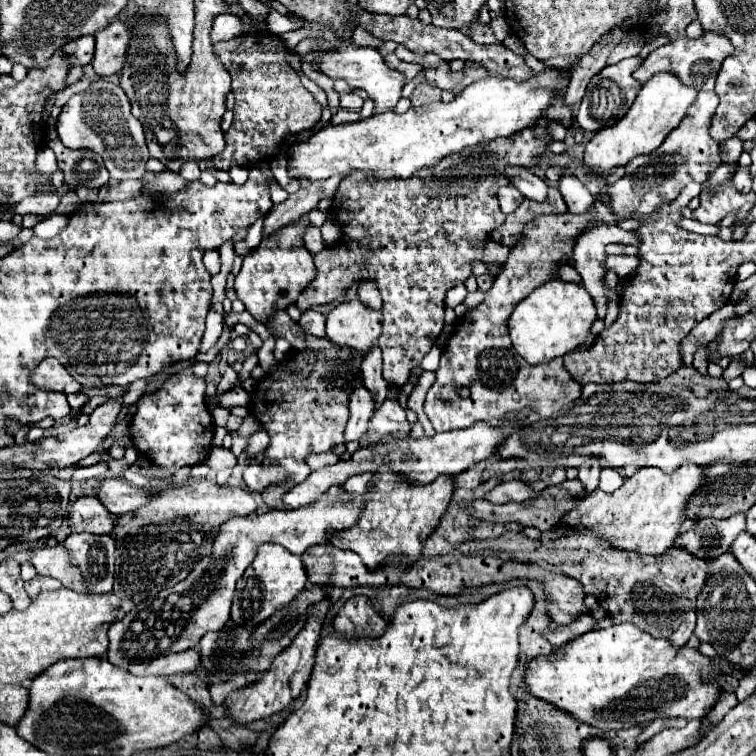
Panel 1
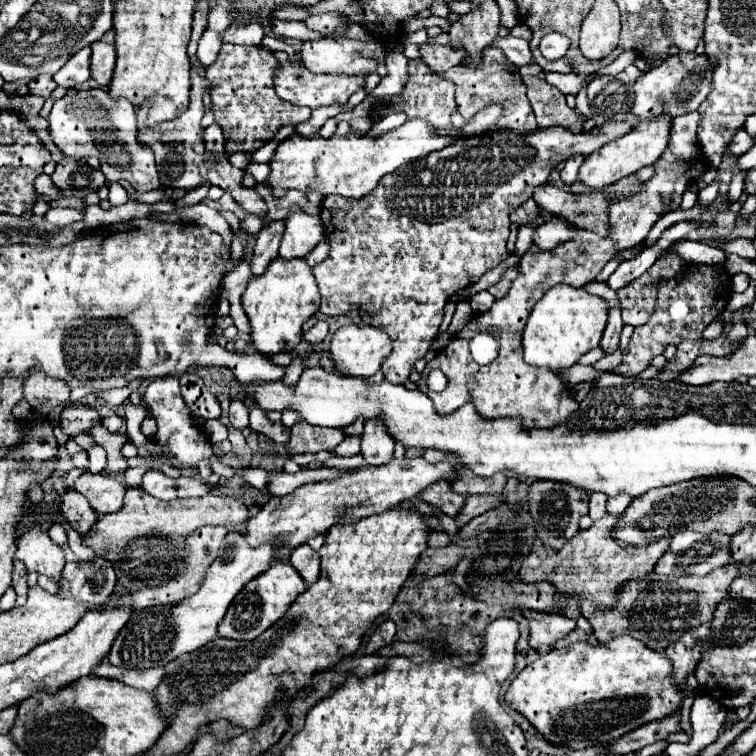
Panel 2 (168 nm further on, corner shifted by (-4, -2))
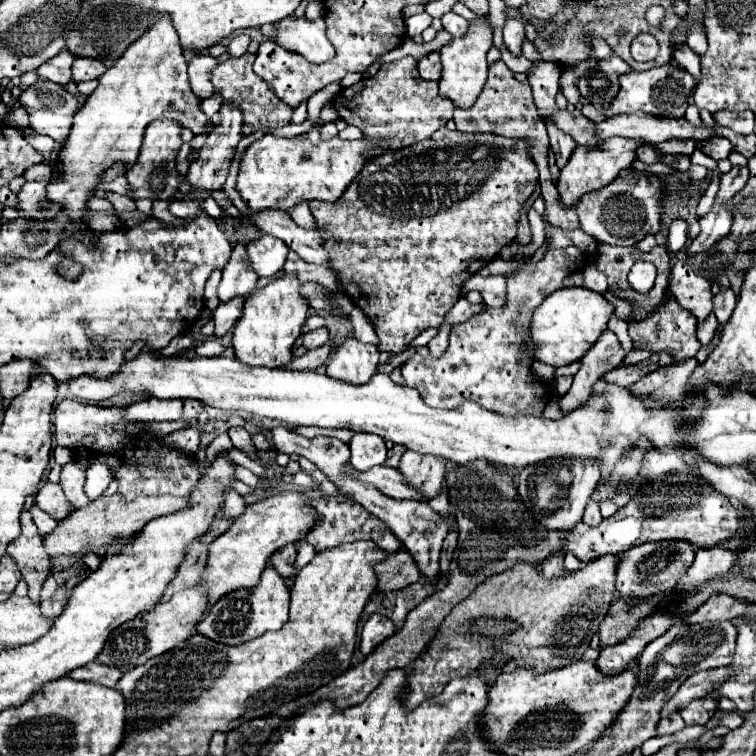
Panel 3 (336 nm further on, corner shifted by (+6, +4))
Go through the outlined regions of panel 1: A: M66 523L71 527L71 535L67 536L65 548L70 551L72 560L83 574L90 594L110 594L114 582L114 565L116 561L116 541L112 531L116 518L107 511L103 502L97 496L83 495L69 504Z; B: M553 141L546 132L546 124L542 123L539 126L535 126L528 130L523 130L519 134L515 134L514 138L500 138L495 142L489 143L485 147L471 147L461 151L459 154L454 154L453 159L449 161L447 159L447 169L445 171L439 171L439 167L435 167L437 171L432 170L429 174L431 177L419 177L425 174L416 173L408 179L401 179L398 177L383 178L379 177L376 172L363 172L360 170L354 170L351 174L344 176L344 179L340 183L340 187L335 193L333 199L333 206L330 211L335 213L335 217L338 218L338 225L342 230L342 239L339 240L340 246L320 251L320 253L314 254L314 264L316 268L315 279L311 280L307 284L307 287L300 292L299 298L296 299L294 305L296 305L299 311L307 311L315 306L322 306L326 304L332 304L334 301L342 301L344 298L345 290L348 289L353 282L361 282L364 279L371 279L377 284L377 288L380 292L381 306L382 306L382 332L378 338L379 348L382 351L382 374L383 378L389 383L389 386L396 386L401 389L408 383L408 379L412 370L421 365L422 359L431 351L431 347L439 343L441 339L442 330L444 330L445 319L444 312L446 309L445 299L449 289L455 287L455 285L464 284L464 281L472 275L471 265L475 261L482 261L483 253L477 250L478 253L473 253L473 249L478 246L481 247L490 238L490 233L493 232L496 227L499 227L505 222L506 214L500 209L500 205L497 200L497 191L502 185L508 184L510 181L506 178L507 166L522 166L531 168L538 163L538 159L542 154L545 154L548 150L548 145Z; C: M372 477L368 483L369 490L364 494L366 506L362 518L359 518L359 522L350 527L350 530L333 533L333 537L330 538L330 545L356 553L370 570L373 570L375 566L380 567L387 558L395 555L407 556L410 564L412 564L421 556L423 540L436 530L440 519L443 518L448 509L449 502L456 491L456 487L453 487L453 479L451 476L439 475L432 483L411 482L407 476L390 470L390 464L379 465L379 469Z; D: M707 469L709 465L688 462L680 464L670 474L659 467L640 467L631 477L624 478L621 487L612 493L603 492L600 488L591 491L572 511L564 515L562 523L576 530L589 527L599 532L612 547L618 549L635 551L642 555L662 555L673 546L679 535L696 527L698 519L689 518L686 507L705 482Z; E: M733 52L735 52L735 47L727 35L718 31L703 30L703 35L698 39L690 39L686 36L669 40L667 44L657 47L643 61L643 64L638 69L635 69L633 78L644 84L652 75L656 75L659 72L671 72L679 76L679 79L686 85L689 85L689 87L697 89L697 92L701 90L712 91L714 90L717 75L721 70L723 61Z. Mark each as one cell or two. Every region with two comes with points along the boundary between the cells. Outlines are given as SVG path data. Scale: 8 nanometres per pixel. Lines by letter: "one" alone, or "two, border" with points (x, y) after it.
A: two, border (72, 533), (84, 531), (96, 534), (111, 534)
B: one
C: one
D: one
E: one

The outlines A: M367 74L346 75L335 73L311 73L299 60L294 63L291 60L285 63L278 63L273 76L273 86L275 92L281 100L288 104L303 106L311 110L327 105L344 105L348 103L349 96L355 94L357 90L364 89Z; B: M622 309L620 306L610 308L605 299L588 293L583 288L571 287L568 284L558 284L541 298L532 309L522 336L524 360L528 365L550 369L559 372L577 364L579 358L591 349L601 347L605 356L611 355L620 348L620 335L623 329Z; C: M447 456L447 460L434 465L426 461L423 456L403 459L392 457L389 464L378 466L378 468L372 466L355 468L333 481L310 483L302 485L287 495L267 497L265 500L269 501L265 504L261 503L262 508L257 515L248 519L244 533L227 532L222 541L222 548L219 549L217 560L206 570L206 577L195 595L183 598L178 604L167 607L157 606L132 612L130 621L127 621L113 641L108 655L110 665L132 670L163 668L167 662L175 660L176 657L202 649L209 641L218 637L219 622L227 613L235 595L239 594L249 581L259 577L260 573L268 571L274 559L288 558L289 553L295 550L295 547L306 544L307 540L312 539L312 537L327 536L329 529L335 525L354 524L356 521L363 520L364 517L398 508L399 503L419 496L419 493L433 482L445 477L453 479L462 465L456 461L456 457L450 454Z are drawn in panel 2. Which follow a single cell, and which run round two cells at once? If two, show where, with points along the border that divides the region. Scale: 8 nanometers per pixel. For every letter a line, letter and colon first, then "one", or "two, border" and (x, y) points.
A: one
B: two, border (610, 308), (607, 314), (607, 322), (599, 341), (600, 344)
C: two, border (244, 533), (250, 546), (266, 543), (272, 545), (275, 548), (275, 558)

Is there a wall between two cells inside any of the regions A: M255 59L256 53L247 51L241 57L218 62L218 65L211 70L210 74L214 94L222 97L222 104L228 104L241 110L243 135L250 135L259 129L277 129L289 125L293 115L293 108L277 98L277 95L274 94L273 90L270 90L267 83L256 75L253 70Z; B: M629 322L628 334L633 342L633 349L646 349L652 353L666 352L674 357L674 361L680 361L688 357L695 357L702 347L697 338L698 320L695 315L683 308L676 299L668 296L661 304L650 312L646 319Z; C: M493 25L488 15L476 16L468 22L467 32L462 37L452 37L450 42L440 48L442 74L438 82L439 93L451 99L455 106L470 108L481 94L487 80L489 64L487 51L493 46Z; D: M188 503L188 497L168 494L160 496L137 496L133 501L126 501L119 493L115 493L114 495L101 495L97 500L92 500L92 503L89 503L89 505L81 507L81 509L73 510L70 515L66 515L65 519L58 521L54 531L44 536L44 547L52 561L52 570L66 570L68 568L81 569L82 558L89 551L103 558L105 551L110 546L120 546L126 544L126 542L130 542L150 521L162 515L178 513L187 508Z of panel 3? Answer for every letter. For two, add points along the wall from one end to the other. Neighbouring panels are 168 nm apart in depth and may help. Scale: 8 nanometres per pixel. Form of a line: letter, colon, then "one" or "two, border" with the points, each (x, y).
A: one
B: one
C: one
D: one

